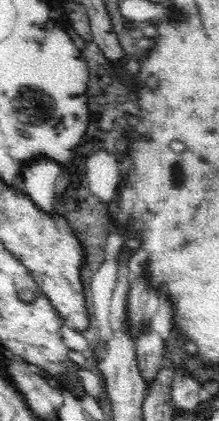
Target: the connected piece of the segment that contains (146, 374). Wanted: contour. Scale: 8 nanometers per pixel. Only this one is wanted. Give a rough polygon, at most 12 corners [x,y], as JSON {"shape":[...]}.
{"shape":[[139,334],[137,364],[147,386],[163,368],[163,340]]}

